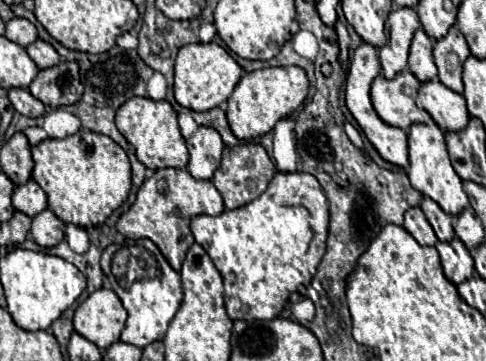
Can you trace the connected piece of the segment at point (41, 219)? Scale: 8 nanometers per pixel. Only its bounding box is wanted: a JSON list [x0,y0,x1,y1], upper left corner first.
[32,209,66,247]

